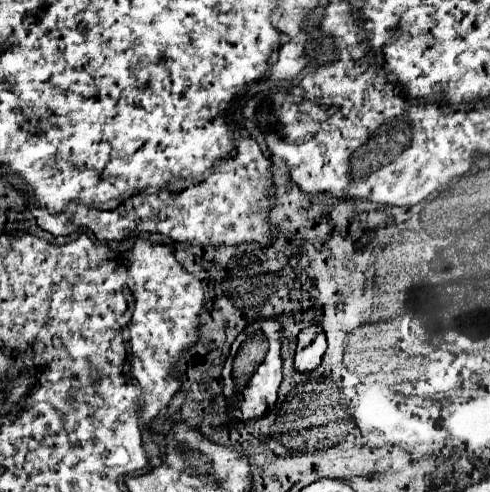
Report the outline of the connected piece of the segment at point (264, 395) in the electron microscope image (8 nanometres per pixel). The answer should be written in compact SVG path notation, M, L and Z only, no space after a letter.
M262 319L258 331L268 341L268 353L260 367L254 371L252 379L242 389L242 423L252 423L264 417L276 405L278 387L282 383L282 359L280 359L280 325Z

